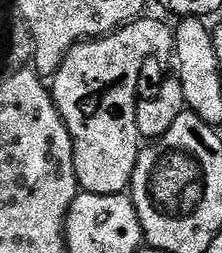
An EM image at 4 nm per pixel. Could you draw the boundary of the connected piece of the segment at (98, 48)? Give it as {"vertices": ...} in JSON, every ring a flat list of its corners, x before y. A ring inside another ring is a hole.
{"vertices":[[140,17,127,23,118,31,113,31,109,35,103,35,99,39,84,39,83,42,71,48,66,55,63,56,63,64,57,69,57,73,50,80,51,99,57,105,57,109,61,113,61,117,65,121,65,125,69,129,69,137,73,141,73,153,75,154,75,168,77,169,77,181,83,191,89,193,97,193,98,195,122,195,130,188,133,171,137,165,137,159,141,150,141,136,137,129,137,113,139,112,139,98,141,95,141,87,139,91,139,78,143,75,143,66,147,63,150,55,163,55,174,52,175,50,175,32,170,26,166,27,159,19,147,19,148,17]]}

